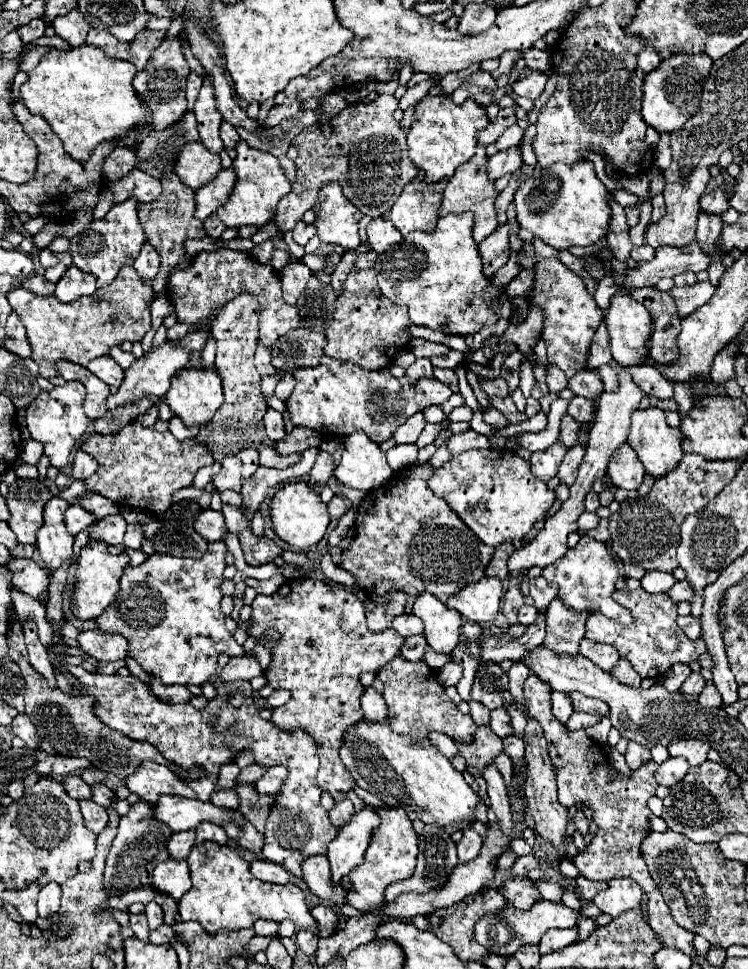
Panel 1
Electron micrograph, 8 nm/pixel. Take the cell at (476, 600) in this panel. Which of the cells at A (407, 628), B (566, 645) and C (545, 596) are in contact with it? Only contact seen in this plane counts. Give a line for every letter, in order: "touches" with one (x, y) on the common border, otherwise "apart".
A: apart
B: apart
C: apart

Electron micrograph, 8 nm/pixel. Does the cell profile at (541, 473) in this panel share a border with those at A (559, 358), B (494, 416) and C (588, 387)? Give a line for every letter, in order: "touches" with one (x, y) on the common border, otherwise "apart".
A: apart
B: apart
C: apart

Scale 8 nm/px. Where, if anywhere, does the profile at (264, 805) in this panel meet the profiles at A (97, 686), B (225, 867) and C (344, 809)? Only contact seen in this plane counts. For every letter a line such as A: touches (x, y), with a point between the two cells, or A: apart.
A: touches (270, 812)
B: apart
C: apart

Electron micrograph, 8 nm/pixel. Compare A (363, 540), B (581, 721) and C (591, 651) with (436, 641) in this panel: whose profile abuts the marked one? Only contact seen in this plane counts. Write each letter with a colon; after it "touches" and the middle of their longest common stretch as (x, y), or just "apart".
A: touches (432, 594)
B: apart
C: apart

